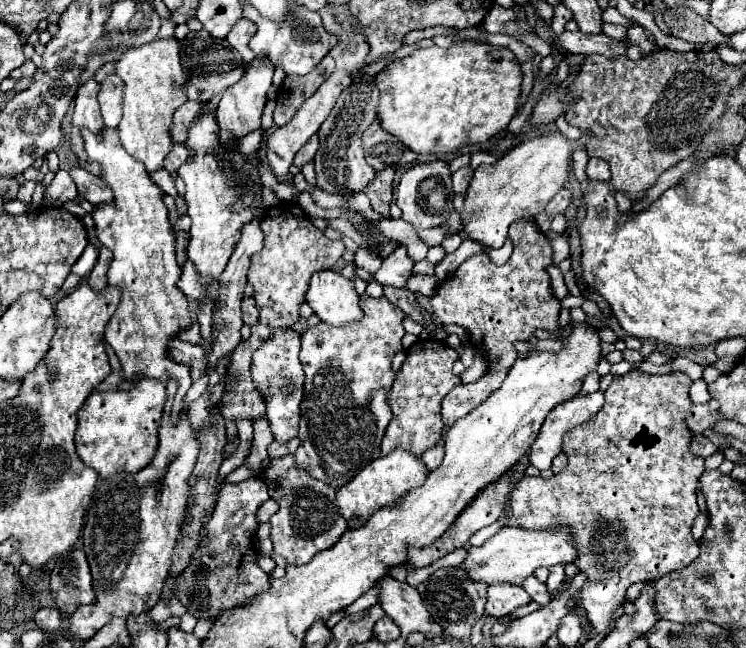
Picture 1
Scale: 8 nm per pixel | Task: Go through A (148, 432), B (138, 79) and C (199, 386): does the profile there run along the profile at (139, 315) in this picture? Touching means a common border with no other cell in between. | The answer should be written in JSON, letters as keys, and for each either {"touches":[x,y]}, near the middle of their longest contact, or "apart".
{"A":{"touches":[153,379]},"B":{"touches":[131,154]},"C":{"touches":[186,395]}}

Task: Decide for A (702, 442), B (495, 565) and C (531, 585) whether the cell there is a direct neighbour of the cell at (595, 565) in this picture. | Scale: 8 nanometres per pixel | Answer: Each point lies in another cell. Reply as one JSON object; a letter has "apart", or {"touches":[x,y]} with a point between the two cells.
{"A":{"touches":[691,451]},"B":{"touches":[553,528]},"C":"apart"}

